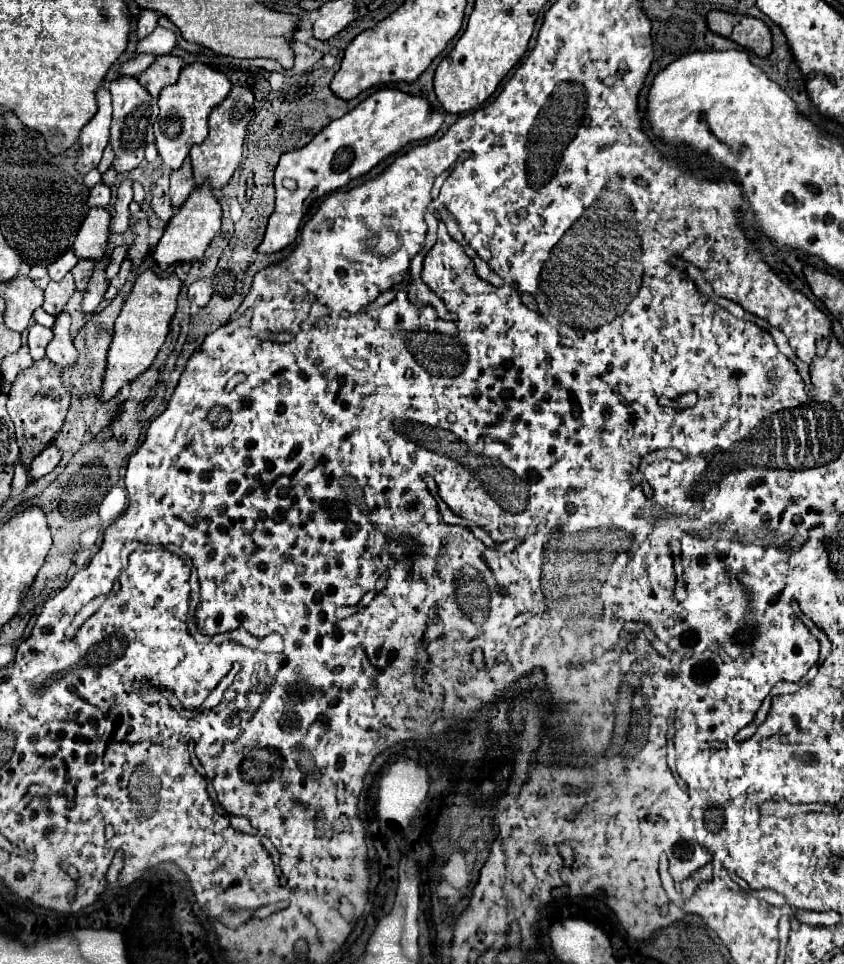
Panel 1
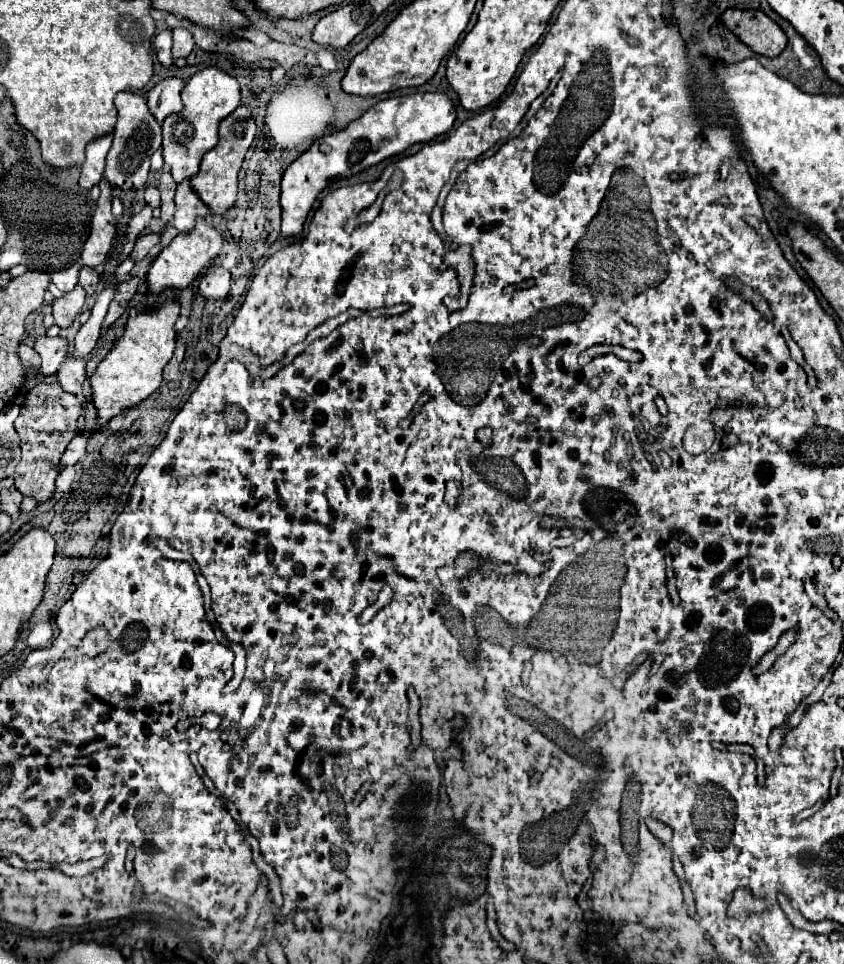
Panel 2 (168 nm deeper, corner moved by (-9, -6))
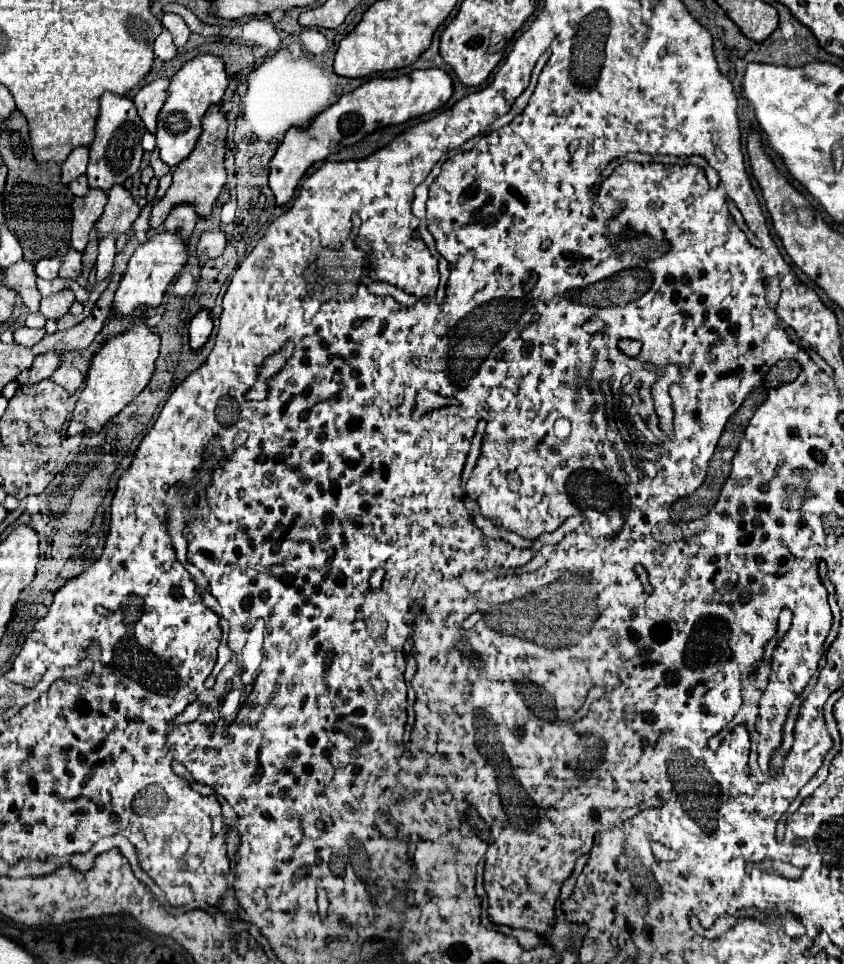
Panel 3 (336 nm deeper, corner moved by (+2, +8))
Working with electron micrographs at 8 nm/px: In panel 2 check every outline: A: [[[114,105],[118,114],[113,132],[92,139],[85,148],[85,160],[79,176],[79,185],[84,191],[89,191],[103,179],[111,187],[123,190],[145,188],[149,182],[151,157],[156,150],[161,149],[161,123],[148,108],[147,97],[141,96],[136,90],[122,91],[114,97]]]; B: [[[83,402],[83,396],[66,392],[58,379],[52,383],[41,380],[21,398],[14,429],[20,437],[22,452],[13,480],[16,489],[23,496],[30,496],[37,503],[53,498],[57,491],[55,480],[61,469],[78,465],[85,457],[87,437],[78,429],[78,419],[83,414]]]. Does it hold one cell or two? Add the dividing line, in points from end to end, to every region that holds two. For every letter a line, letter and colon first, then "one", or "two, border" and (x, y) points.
A: two, border (113, 132), (111, 146), (105, 158), (103, 178)
B: two, border (79, 431), (60, 455), (58, 460), (58, 467), (60, 469)

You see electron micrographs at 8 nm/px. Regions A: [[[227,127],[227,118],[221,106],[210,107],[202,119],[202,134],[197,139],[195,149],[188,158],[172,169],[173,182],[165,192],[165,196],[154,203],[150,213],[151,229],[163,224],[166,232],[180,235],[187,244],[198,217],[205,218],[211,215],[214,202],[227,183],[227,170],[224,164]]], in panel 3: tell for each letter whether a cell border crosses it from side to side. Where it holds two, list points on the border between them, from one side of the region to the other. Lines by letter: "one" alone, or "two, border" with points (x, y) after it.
A: two, border (197, 217), (193, 207), (183, 203), (177, 205), (166, 216), (164, 224)

